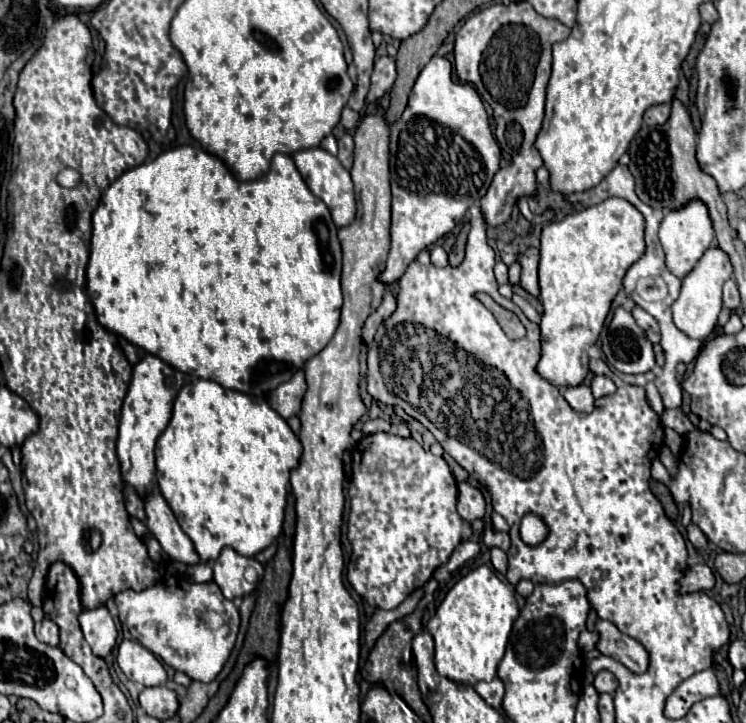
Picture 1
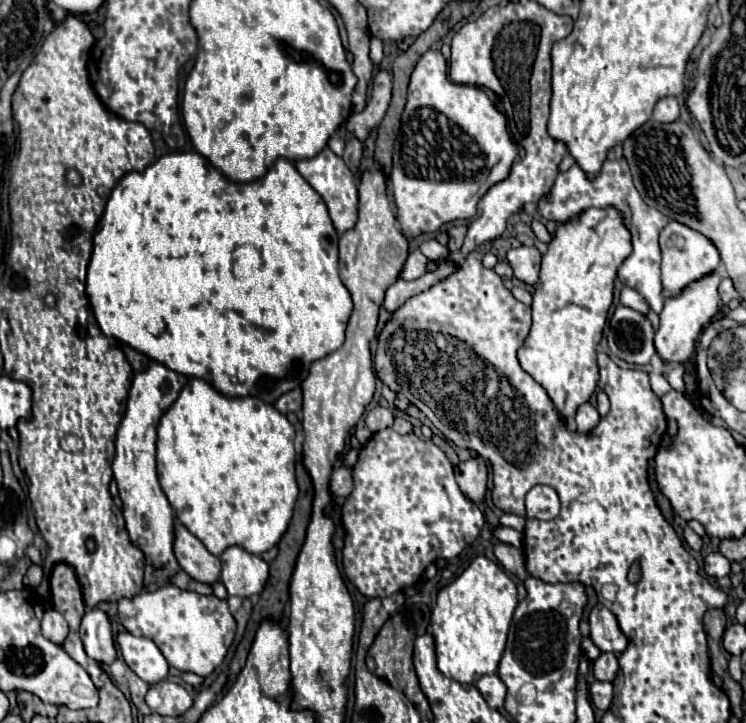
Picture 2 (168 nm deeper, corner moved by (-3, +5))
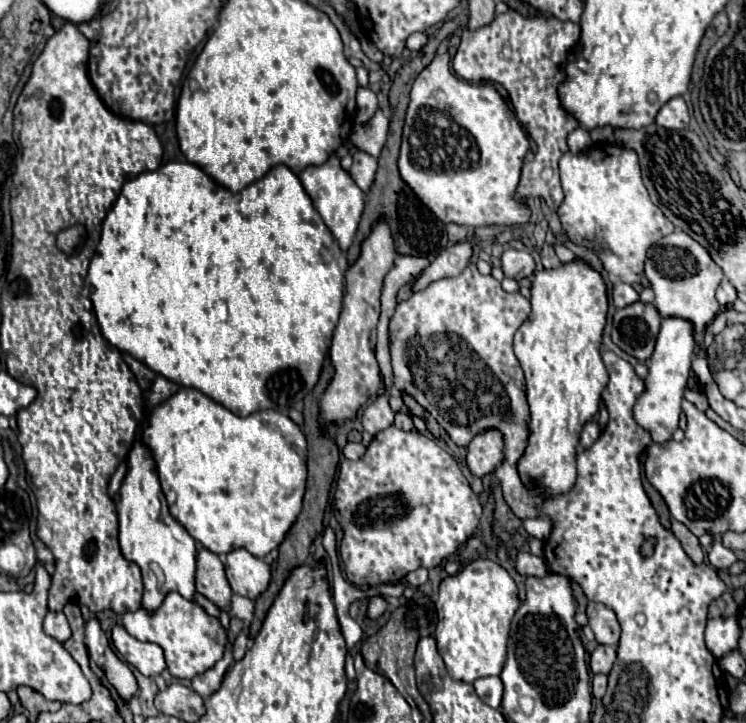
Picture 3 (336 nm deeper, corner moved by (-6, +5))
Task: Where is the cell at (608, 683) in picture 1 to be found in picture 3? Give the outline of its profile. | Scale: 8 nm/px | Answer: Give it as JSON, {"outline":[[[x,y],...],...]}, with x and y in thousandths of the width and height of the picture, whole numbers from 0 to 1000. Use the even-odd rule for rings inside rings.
{"outline":[[[802,891],[799,899],[791,905],[791,927],[796,932],[818,932],[820,918],[826,916],[826,896]]]}

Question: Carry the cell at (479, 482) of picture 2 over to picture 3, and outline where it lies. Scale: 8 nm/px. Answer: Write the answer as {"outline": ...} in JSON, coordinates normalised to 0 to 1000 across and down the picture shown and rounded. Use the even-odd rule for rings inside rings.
{"outline":[[[651,595],[627,614],[625,628],[625,645],[633,653],[633,658],[651,658],[662,653],[662,647],[673,639],[673,606],[668,595]]]}

